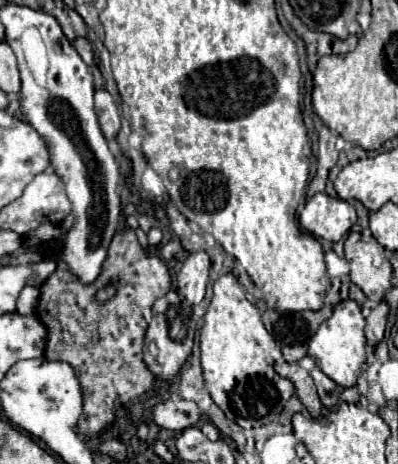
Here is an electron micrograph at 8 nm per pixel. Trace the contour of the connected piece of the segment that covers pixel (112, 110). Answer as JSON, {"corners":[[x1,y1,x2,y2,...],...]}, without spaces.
{"corners":[[105,88,95,90,95,112,105,138,115,138,121,128,121,116,113,96]]}

